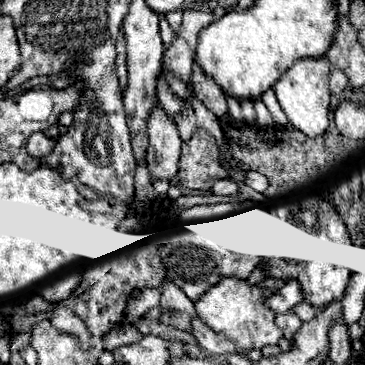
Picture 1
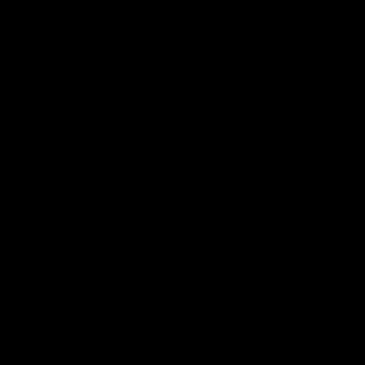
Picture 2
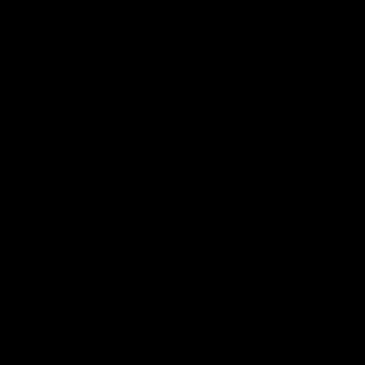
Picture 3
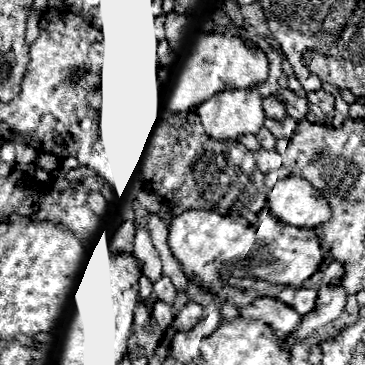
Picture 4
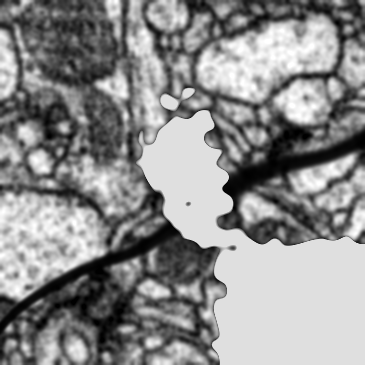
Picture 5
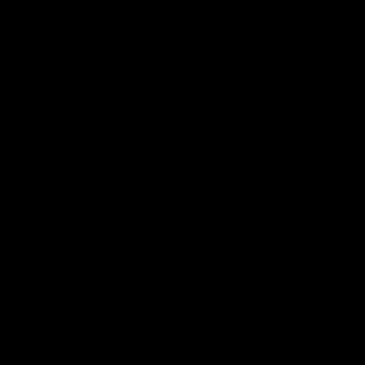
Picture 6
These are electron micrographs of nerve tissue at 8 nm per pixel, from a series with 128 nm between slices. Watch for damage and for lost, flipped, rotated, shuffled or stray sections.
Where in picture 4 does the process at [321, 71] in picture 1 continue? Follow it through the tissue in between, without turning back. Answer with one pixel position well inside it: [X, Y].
[239, 111]

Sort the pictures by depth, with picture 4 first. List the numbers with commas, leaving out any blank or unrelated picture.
4, 5, 1

